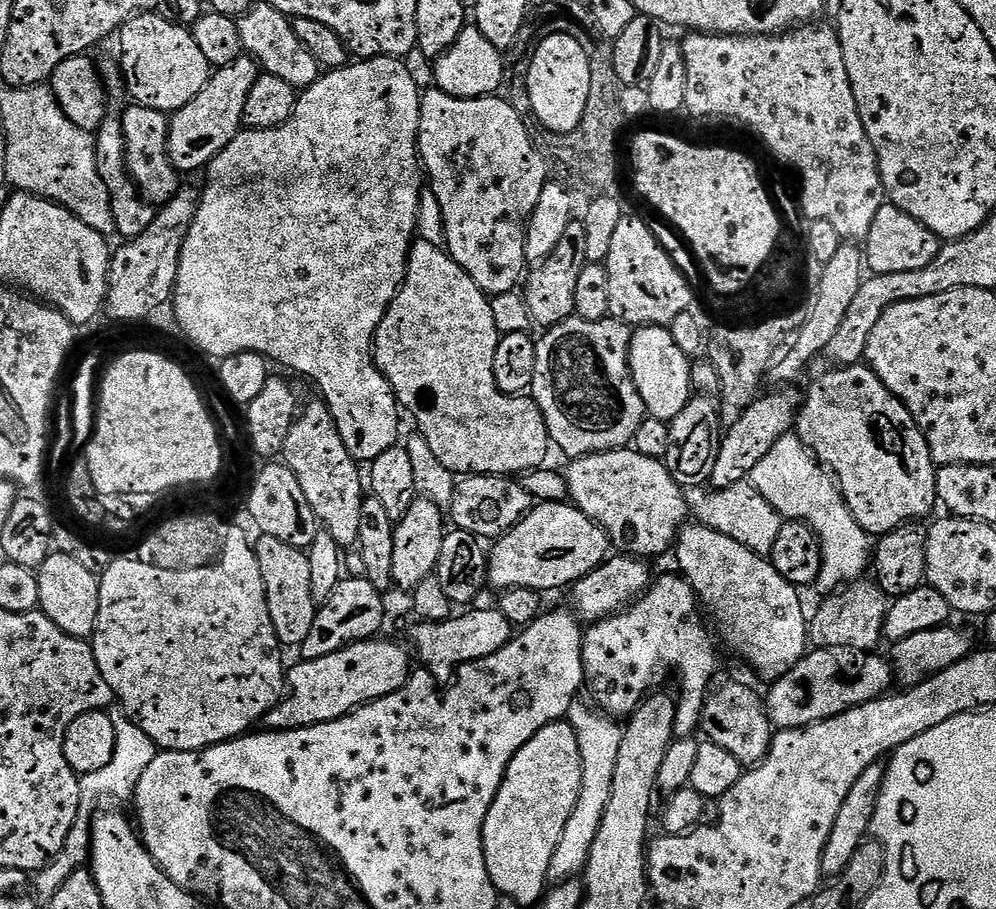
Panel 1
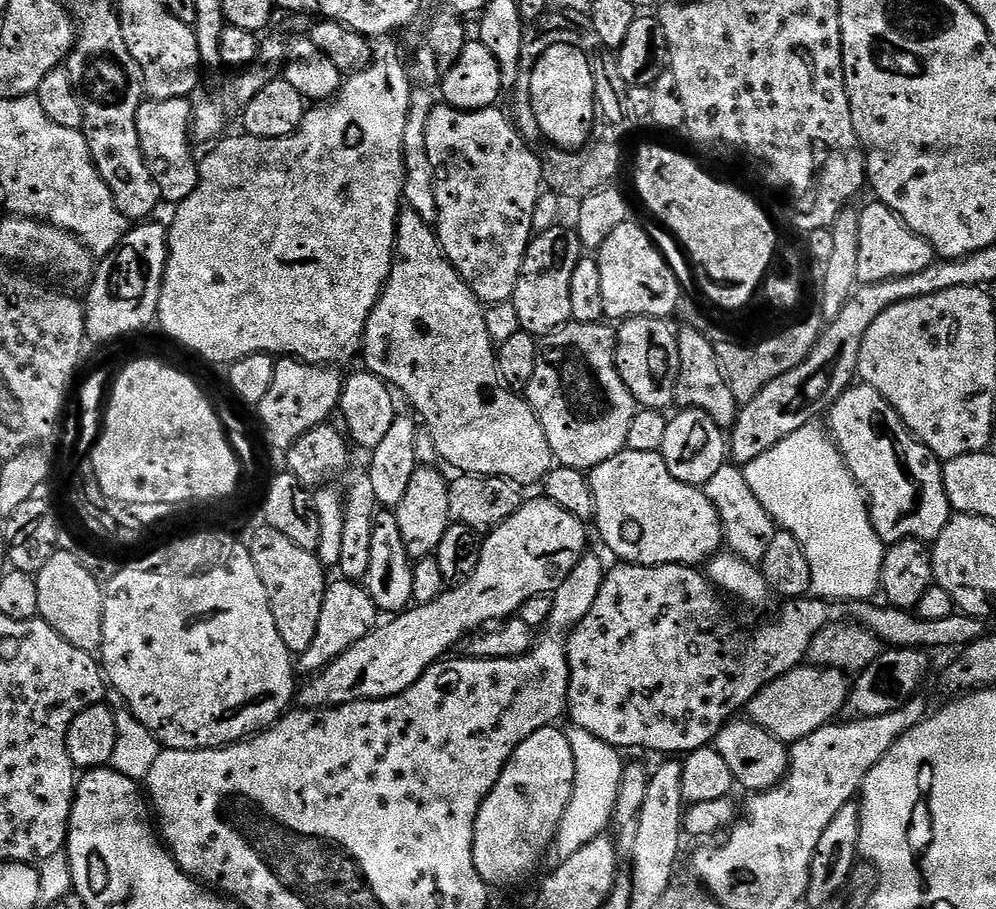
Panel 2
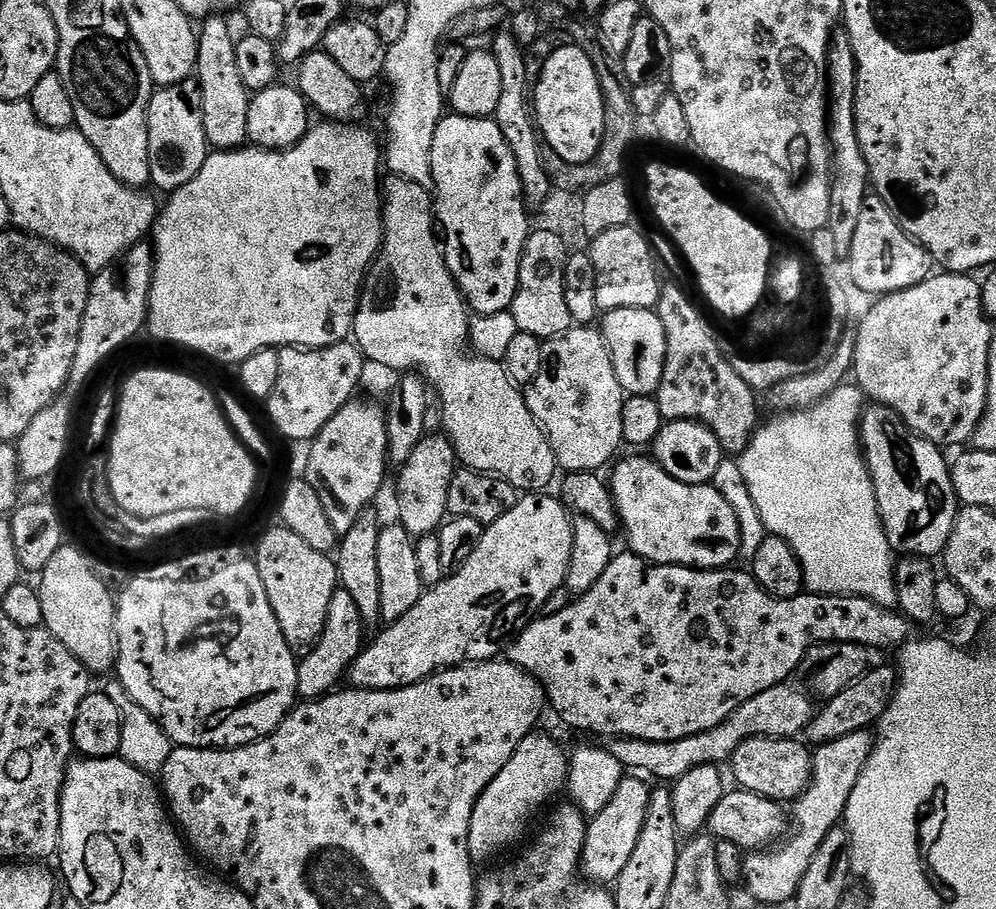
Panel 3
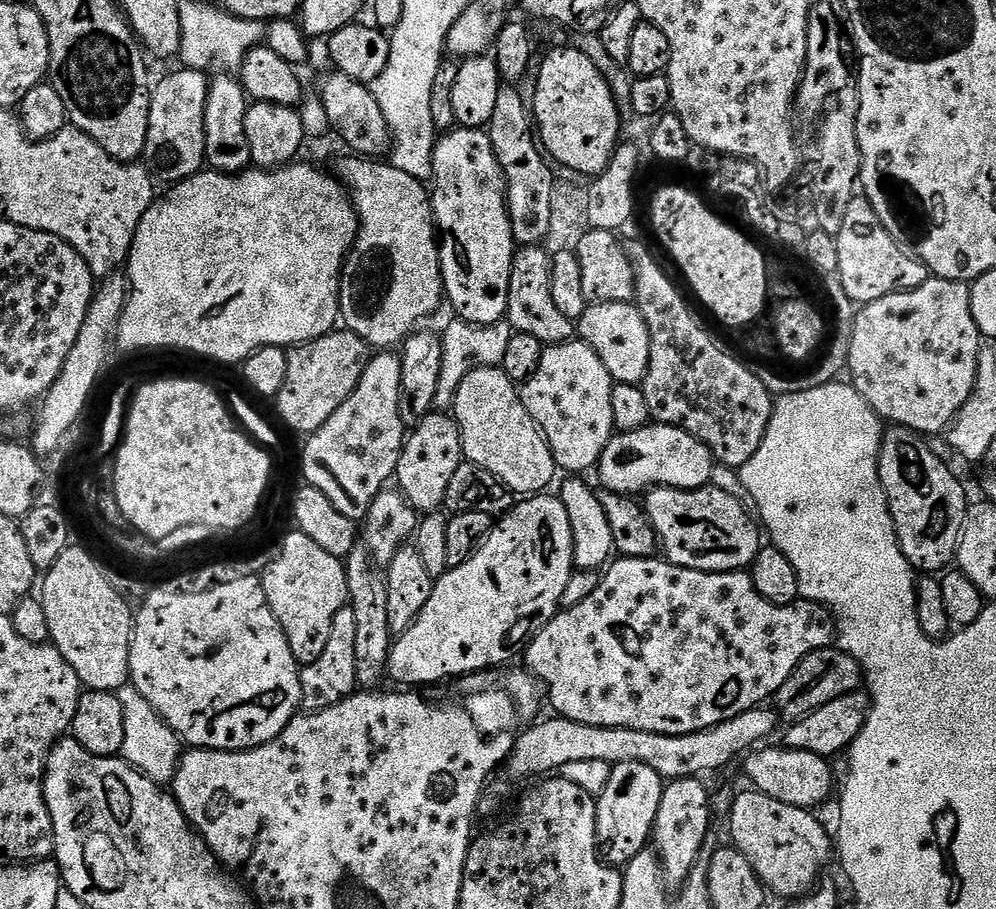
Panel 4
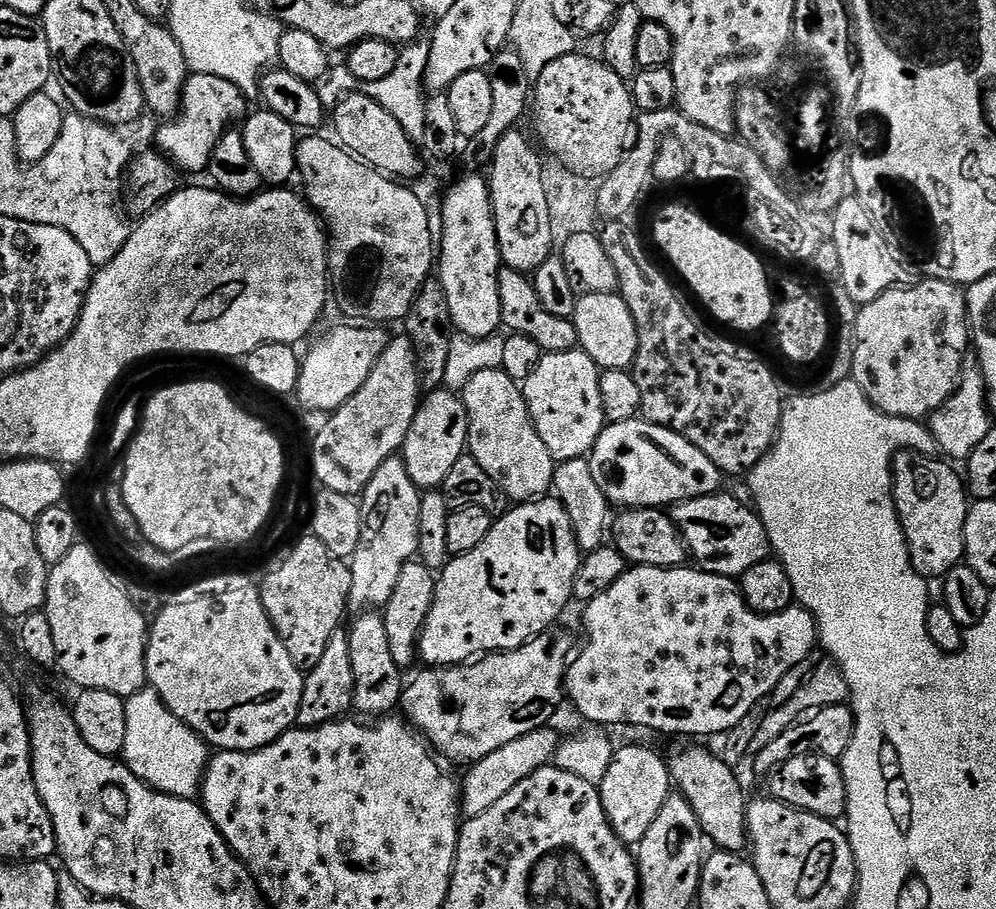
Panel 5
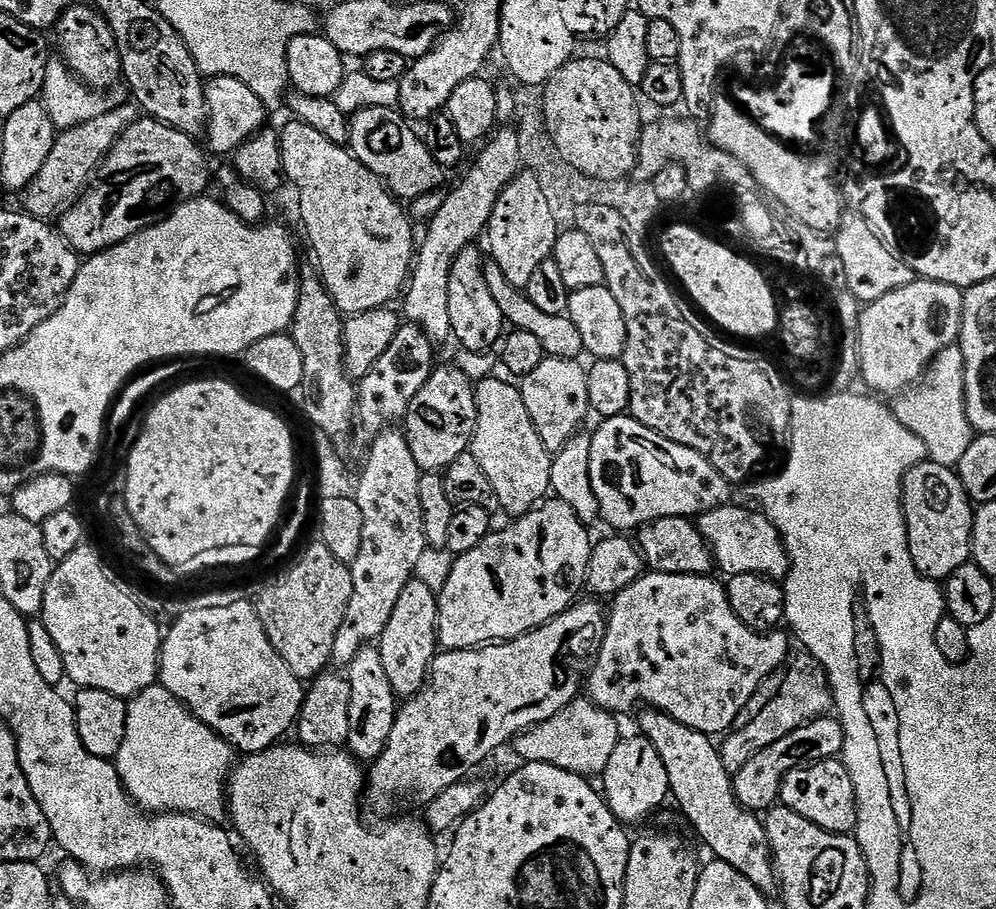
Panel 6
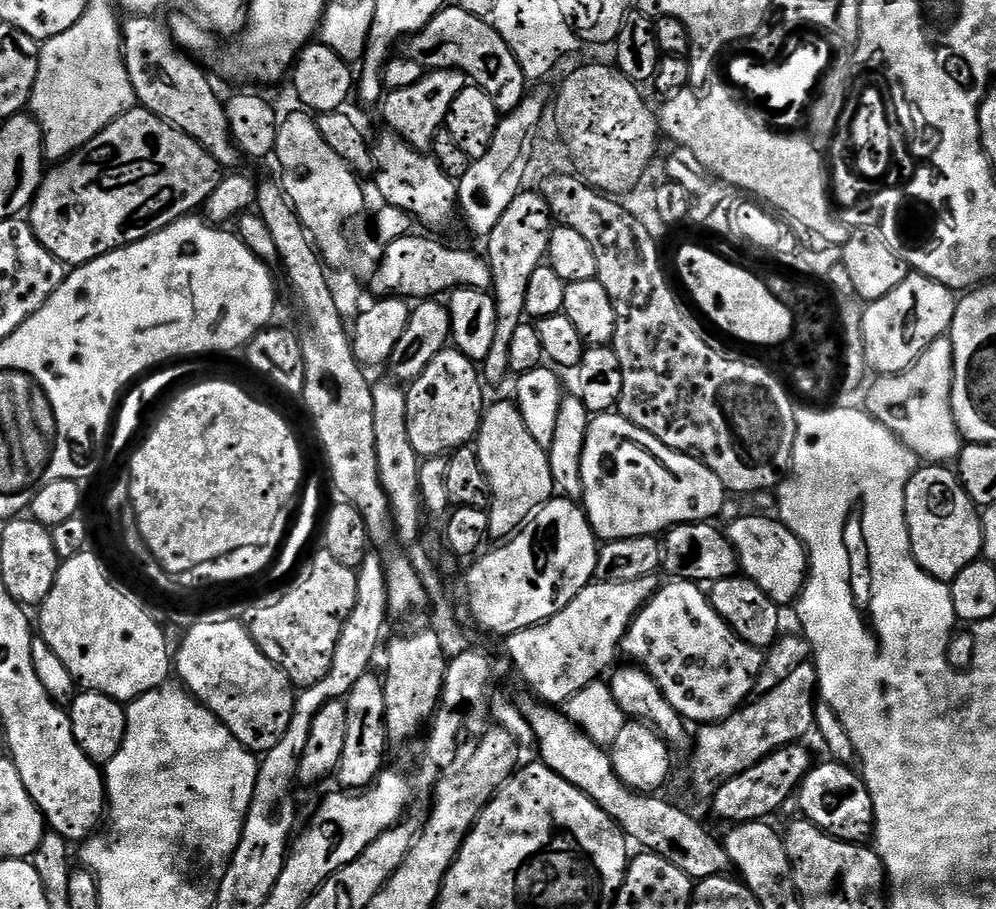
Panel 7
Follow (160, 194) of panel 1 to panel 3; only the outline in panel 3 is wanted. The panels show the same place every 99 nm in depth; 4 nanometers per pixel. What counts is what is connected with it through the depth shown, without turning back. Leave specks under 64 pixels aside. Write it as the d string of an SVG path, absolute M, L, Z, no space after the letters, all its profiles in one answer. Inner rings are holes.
M195 79L153 91L148 103L148 133L152 184L160 187L164 194L177 192L202 170L210 155L206 126L202 126L202 90Z

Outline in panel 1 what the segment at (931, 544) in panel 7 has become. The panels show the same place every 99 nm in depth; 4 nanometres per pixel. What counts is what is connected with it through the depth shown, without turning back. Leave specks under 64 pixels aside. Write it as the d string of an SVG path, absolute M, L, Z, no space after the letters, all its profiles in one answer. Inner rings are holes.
M867 363L836 366L824 372L808 388L803 397L795 431L812 449L817 460L836 478L840 493L850 506L850 512L869 536L879 538L898 526L923 521L923 516L938 508L936 469L932 451L910 414L910 410L880 381Z

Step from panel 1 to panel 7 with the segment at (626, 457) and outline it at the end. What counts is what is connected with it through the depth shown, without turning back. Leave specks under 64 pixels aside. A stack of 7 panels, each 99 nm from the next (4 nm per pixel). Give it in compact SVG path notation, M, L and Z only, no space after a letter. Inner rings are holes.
M740 516L726 528L729 542L740 559L740 572L753 580L781 606L795 605L808 580L808 549L779 518Z

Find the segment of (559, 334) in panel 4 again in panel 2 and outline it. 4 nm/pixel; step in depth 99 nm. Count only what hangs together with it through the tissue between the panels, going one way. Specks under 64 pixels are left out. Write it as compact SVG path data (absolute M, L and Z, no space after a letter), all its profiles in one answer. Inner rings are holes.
M557 226L545 232L537 232L529 240L528 249L522 258L522 270L518 274L518 286L514 286L510 301L518 313L521 332L543 338L572 320L570 281L581 255L582 245L575 228Z

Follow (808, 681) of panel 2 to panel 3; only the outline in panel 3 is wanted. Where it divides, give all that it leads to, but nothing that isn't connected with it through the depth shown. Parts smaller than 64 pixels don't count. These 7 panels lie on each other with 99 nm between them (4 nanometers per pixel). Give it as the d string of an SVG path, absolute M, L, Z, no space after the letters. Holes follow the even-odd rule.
M785 682L770 690L762 690L750 702L742 702L730 718L718 722L710 730L702 734L694 734L690 738L678 738L674 742L646 742L645 740L629 740L616 738L611 741L610 750L618 762L622 762L625 770L631 770L645 777L657 776L660 782L675 782L681 780L690 770L698 770L698 766L715 764L717 766L731 761L734 750L755 736L775 736L777 738L796 738L807 729L814 715L813 697L807 691L799 692L791 688L791 683Z

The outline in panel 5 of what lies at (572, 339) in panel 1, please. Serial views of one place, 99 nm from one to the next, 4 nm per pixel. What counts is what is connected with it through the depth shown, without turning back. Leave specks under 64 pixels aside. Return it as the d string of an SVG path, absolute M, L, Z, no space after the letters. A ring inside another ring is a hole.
M582 351L545 352L534 374L522 381L524 401L538 438L546 442L553 461L587 457L606 426L602 410L601 369Z

